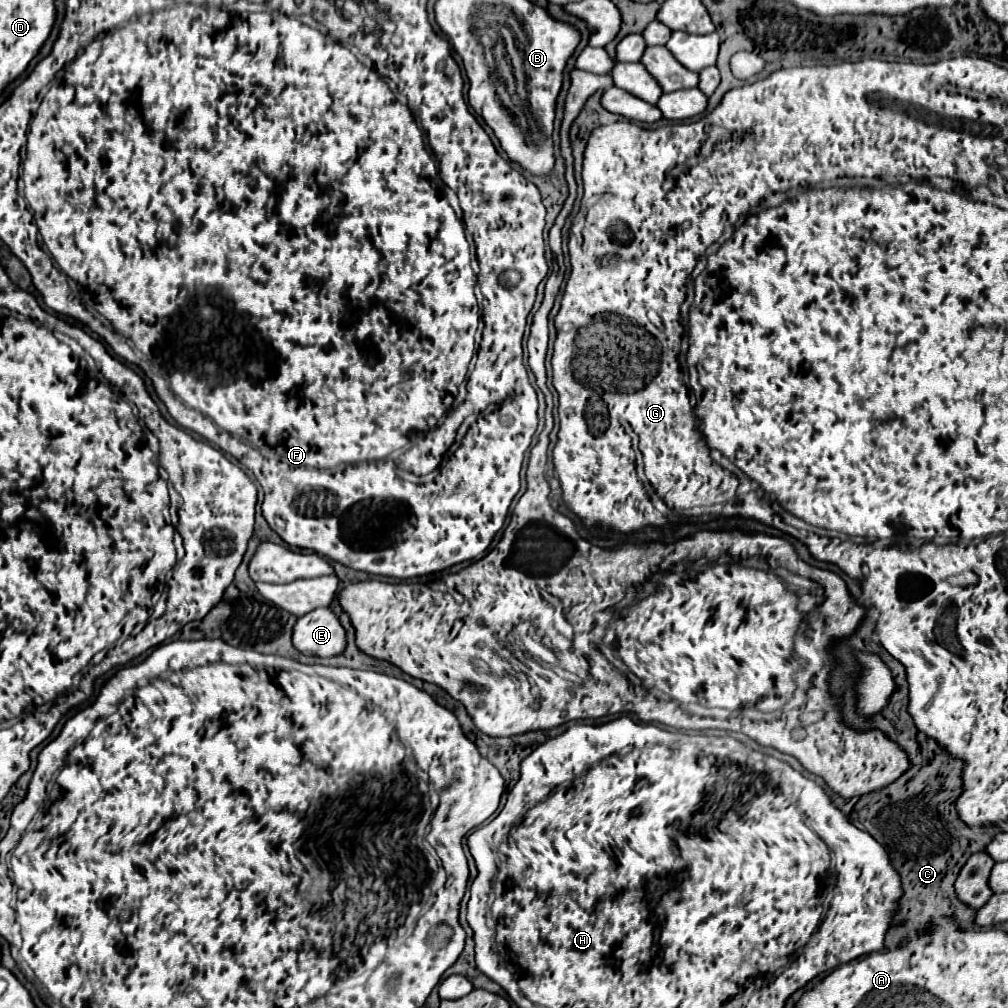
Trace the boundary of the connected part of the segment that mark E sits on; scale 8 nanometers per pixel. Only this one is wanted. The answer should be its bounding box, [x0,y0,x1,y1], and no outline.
[294,608,346,656]

